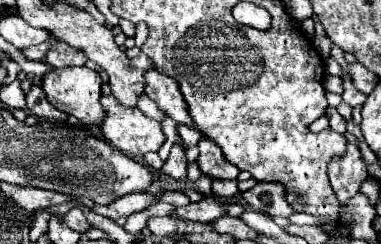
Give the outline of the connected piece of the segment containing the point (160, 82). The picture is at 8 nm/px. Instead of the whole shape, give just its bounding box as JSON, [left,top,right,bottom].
[145,68,193,126]

